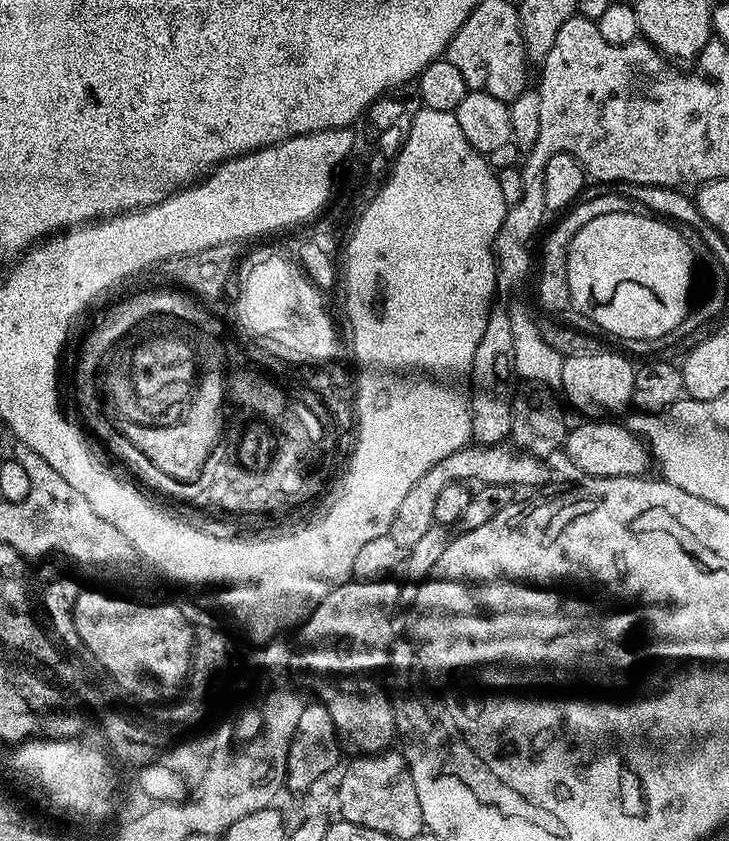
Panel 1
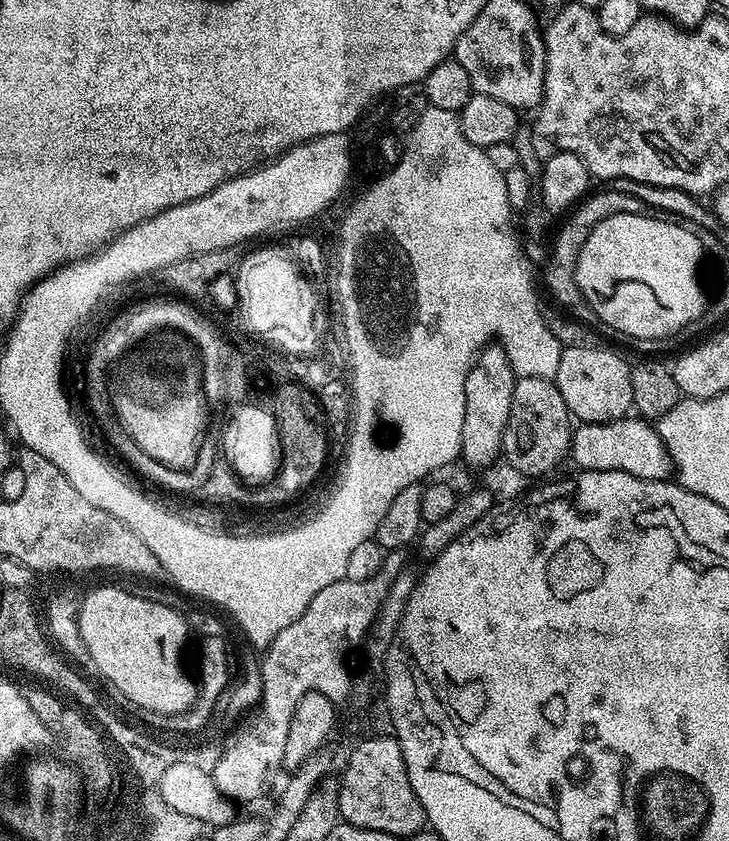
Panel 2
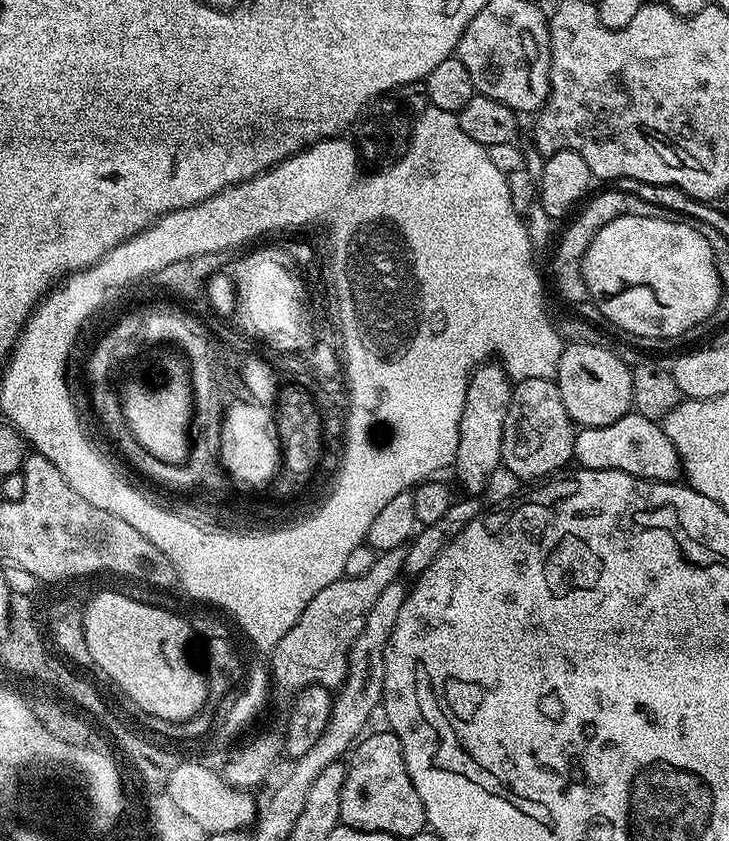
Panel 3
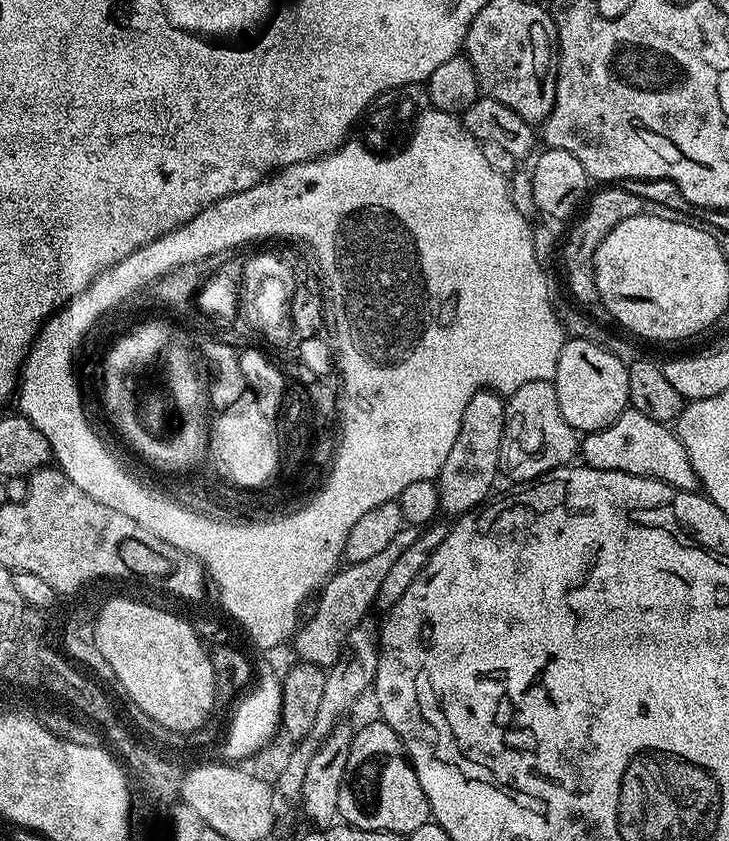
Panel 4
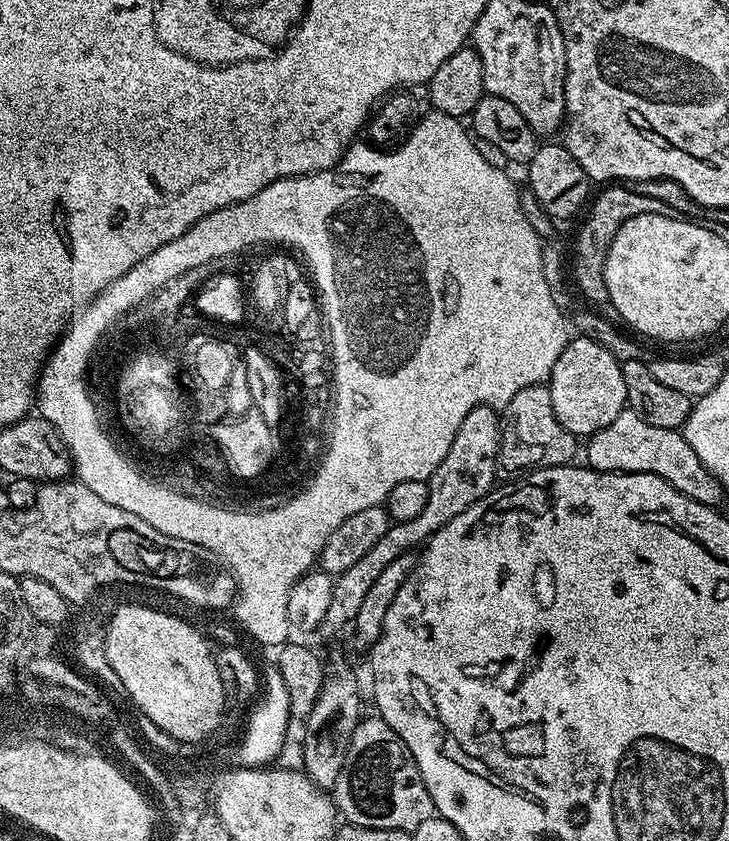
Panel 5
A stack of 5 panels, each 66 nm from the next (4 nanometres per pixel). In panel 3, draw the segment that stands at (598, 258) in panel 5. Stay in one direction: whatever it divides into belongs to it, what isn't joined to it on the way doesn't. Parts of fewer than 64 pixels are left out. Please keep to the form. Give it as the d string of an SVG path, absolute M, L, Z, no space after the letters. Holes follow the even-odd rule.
M609 190L609 192L600 192L596 197L594 196L567 221L569 224L565 228L563 225L554 244L556 253L552 256L552 280L556 283L561 298L569 300L572 304L580 304L588 296L588 287L584 284L584 275L582 274L582 262L586 250L590 250L590 242L594 242L594 234L598 234L598 230L602 226L606 226L606 222L614 222L614 218L622 218L623 216L665 215L662 206L653 206L650 202L642 202L642 198L634 198L634 194L622 194L615 190Z

